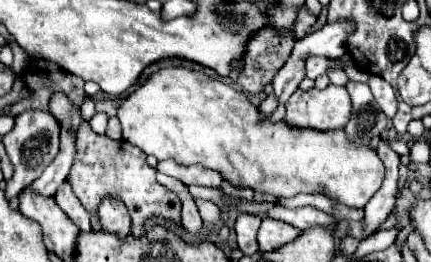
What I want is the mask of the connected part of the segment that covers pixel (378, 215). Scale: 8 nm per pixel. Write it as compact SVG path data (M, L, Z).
M380 141L376 151L378 151L378 157L382 159L382 163L386 165L386 177L382 181L380 191L364 207L366 209L366 217L364 217L364 225L362 225L364 239L372 237L374 233L380 231L382 223L394 211L396 195L398 195L398 165L400 165L400 157L388 147L388 141Z

